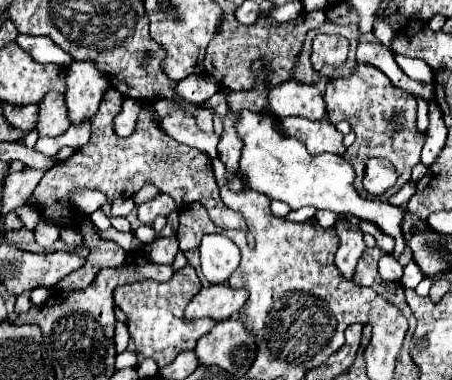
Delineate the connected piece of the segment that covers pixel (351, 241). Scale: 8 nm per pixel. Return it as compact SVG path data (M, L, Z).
M339 219L335 223L337 235L341 239L339 251L335 255L335 265L339 267L339 271L347 277L353 279L353 271L357 261L361 259L363 251L365 251L365 243L363 243L363 231L359 229L359 225L351 219Z

